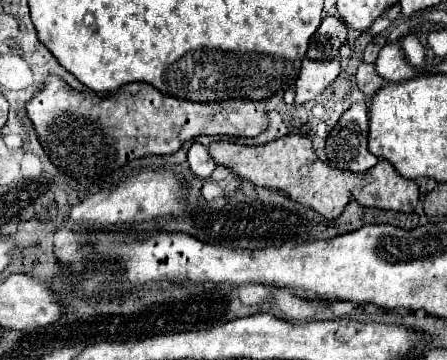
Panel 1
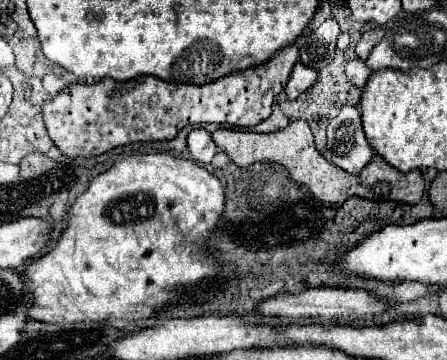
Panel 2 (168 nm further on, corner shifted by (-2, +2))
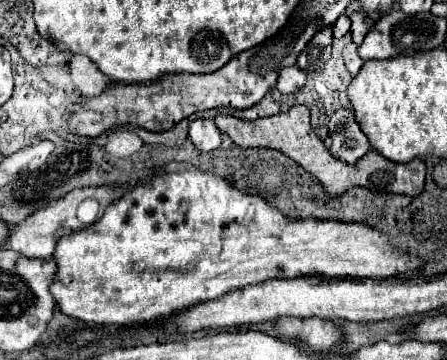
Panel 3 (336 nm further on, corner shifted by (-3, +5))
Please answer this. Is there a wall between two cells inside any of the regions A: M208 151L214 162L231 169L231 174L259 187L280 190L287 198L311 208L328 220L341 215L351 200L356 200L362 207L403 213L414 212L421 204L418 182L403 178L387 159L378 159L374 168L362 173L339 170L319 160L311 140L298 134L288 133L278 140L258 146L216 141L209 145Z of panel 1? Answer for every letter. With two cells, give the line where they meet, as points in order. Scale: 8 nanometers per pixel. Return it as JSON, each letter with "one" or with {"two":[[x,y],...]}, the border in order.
{"A":"one"}

